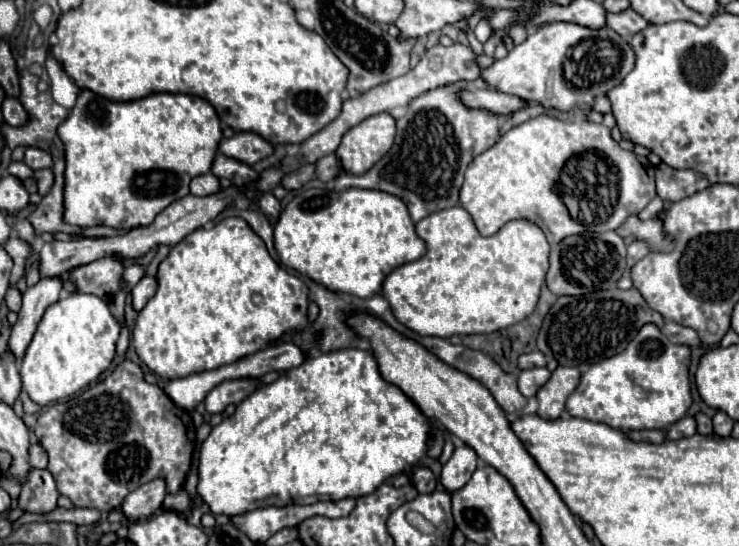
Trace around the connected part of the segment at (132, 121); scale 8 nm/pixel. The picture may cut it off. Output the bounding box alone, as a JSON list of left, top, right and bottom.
[58,89,222,229]

